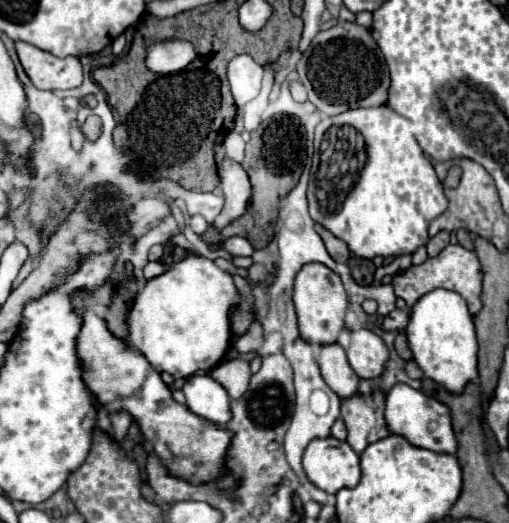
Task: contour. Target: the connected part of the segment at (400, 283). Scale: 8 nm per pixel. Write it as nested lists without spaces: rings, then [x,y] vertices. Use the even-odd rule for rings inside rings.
[[[447,245],[437,257],[429,257],[423,265],[409,267],[403,275],[395,275],[393,287],[395,287],[395,295],[405,299],[407,307],[413,307],[421,295],[437,287],[449,289],[449,291],[459,293],[467,301],[471,315],[477,315],[481,309],[481,279],[483,275],[481,275],[481,265],[479,265],[477,255],[473,251],[467,251],[461,245]]]

